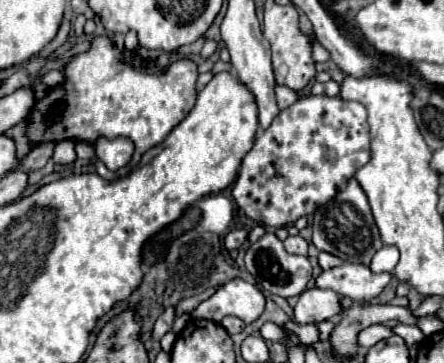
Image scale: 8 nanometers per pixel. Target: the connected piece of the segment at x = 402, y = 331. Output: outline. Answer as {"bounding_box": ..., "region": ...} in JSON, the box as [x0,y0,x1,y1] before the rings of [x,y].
{"bounding_box":[392,325,424,345],"region":[[[394,325],[392,331],[394,331],[396,335],[400,335],[400,337],[406,341],[406,345],[412,345],[412,343],[424,339],[422,331],[420,331],[420,329],[412,329],[410,325]]]}

